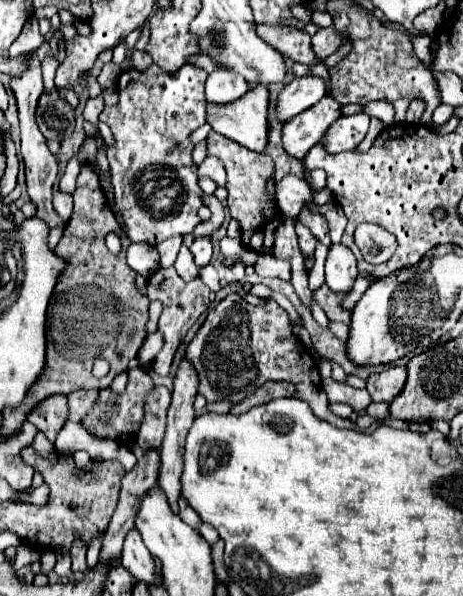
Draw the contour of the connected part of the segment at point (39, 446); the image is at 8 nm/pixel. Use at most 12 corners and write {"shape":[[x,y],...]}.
{"shape":[[36,433],[32,447],[40,455],[50,455],[54,443],[42,433]]}

